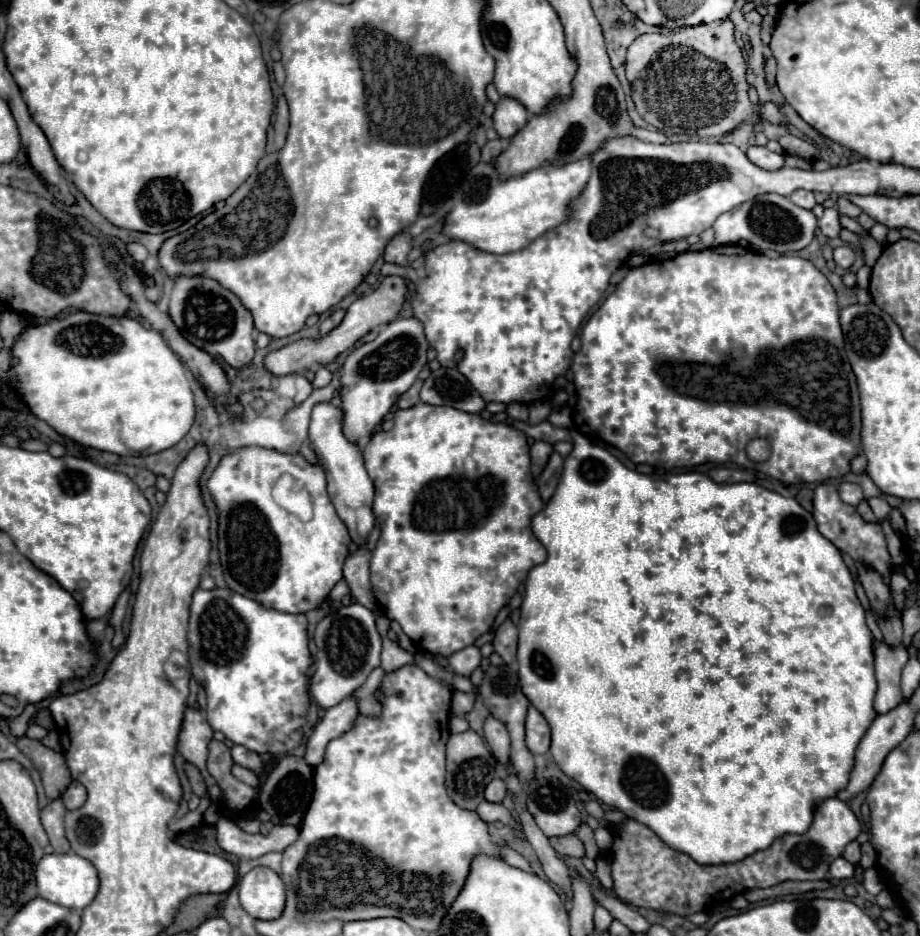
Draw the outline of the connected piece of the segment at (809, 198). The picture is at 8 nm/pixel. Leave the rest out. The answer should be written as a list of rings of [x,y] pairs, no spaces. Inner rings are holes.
[[[795,190],[795,192],[789,196],[789,200],[791,200],[793,204],[801,206],[801,208],[807,208],[807,210],[811,210],[811,208],[815,206],[815,198],[813,198],[813,194],[807,192],[807,190]]]

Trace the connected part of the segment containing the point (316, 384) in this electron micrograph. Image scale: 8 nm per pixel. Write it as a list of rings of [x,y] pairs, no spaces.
[[[321,366],[317,372],[315,372],[315,380],[313,380],[313,388],[323,388],[323,386],[327,386],[329,382],[331,382],[331,378],[333,378],[333,374],[325,368],[325,366]]]

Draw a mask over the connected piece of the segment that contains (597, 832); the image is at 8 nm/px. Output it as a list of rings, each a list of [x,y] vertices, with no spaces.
[[[599,827],[594,830],[594,837],[598,847],[603,850],[609,850],[612,842],[612,835],[606,828]]]

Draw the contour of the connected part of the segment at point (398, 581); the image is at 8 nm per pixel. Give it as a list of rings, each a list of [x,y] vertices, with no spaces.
[[[415,404],[407,410],[397,410],[393,414],[393,428],[387,432],[375,432],[367,446],[363,448],[365,466],[369,472],[369,478],[375,484],[375,498],[373,498],[373,514],[381,528],[381,536],[377,540],[377,546],[371,554],[371,586],[377,604],[381,604],[381,610],[389,620],[397,620],[403,628],[403,632],[411,638],[411,642],[429,652],[429,654],[443,654],[451,656],[467,646],[471,646],[481,634],[485,634],[491,624],[495,622],[497,612],[511,600],[511,596],[517,592],[517,586],[527,576],[527,572],[543,564],[547,560],[545,546],[535,538],[531,530],[531,518],[543,510],[543,500],[537,492],[537,484],[533,482],[531,468],[529,468],[529,442],[527,436],[505,424],[505,422],[491,422],[481,418],[479,414],[467,414],[459,412],[451,406],[431,406],[431,404]]]

